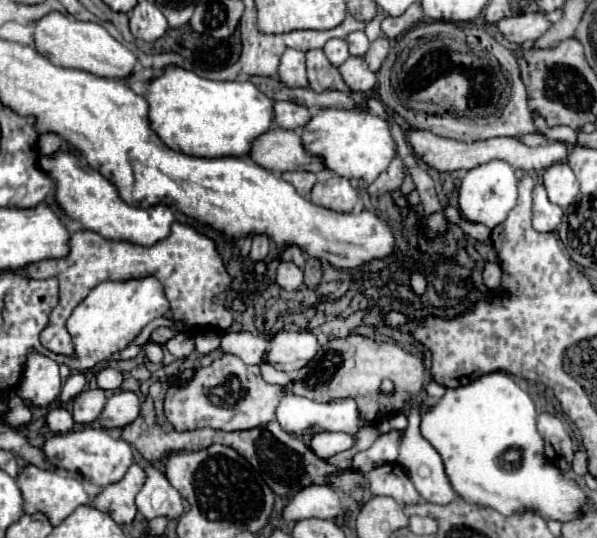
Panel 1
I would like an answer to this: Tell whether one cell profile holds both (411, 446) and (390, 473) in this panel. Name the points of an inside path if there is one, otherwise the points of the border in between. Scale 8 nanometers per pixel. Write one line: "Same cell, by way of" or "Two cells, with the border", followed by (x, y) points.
Two cells, with the border (397, 463), (404, 467), (404, 472), (408, 474), (408, 478), (411, 478), (412, 484), (416, 487), (422, 501)

